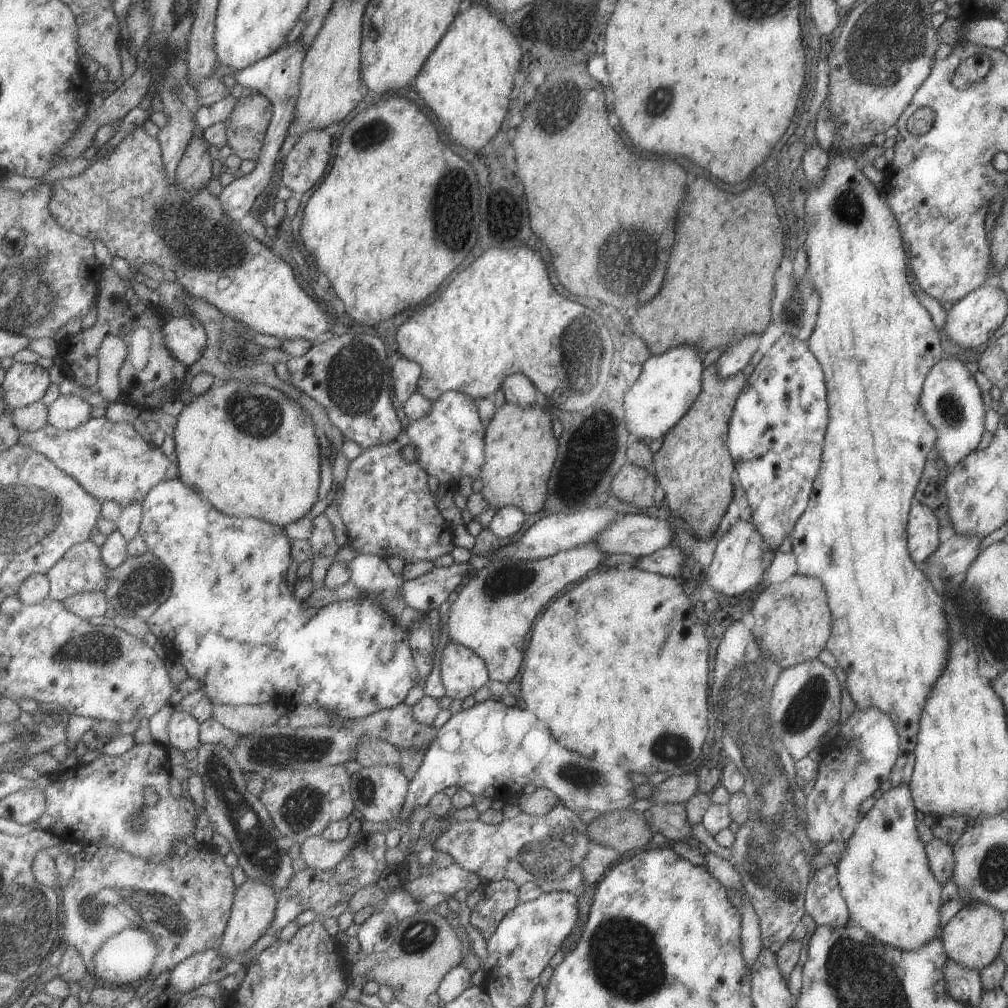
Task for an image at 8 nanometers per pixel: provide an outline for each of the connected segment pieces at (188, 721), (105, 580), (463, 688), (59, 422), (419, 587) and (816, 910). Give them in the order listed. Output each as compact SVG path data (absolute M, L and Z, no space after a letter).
M171 706L171 716L167 725L169 746L182 751L199 750L202 746L200 729L202 724L185 710Z
M92 540L73 546L46 574L50 579L50 598L64 602L72 595L86 591L107 591L110 582L110 570L102 558L101 547Z
M449 640L443 651L441 680L445 696L465 700L490 684L488 665L472 649Z
M62 395L48 402L48 410L50 425L59 429L75 429L92 419L93 407L79 396Z
M469 564L433 568L430 572L404 583L401 593L414 610L433 615L446 600L451 602L454 590L469 574Z
M828 865L821 869L811 871L813 876L808 880L805 888L804 913L809 915L817 927L843 927L849 923L848 909L841 897L841 890L837 881L837 868L835 865Z

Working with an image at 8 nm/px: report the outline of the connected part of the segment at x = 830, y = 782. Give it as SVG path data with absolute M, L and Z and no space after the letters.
M855 705L849 718L838 720L839 733L824 743L821 761L818 762L815 785L806 796L806 836L815 845L823 847L832 841L845 843L852 835L860 820L860 804L879 789L881 783L889 779L893 764L898 756L899 736L889 716L873 706L859 708Z

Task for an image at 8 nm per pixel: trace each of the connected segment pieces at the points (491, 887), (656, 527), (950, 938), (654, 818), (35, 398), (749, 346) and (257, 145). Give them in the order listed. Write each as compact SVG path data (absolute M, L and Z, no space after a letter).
M509 880L491 881L479 893L480 902L471 909L470 923L488 942L505 916L519 904L520 887Z
M625 514L604 529L591 543L607 556L628 554L643 557L671 542L679 523L673 519L658 520L655 516Z
M975 902L963 906L945 926L939 936L946 956L967 969L984 968L992 962L1000 952L1000 945L1005 939L1004 918L1001 912L990 905Z
M653 803L642 816L653 834L663 835L668 842L683 841L692 836L692 825L687 821L683 803Z
M13 363L3 382L5 405L11 410L46 400L51 386L47 368L35 363Z
M756 333L744 335L737 343L725 348L722 356L714 363L717 375L726 378L740 372L757 350L760 336Z
M257 91L254 96L239 99L232 117L224 123L228 133L228 145L233 154L241 160L254 159L257 161L273 116L274 105L262 93Z

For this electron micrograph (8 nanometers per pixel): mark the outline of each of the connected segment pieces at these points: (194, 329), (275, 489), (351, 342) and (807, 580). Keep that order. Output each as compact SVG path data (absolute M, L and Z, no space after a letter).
M194 315L173 316L163 326L167 347L187 367L195 364L208 348L208 333Z
M239 380L217 382L206 394L194 397L178 416L173 438L179 477L229 516L255 516L286 528L308 516L319 501L322 450L317 428L299 402L271 386Z
M369 334L339 336L312 346L301 357L287 362L292 384L322 405L332 425L345 438L365 449L393 443L403 433L403 424L393 404L394 373L385 342Z
M796 573L781 583L769 584L759 593L753 609L755 619L750 630L761 657L768 657L781 670L814 660L829 639L831 616L826 595L819 580Z

